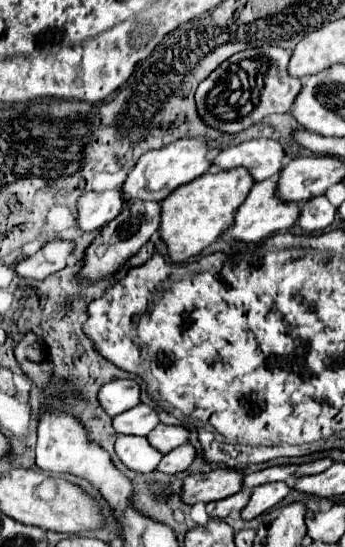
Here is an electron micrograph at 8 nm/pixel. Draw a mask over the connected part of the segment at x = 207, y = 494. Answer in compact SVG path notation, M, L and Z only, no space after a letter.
M217 467L209 473L189 475L183 483L183 501L193 505L197 501L209 503L225 499L243 489L243 477L245 473L241 469L231 467Z

